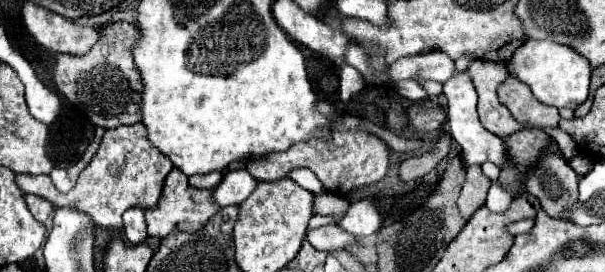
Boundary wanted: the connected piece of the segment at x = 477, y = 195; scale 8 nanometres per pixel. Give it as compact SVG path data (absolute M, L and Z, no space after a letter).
M470 166L466 170L466 182L458 198L458 210L464 220L472 218L472 214L486 204L486 194L488 194L490 184L492 180L482 174L480 166Z

